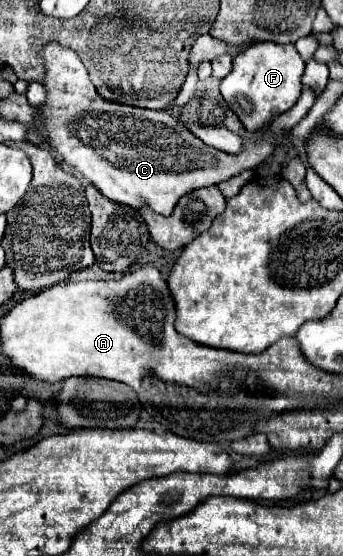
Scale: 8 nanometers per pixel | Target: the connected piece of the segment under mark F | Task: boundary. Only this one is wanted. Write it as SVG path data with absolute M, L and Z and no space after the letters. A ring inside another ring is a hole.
M254 42L234 58L232 72L220 84L220 94L226 100L226 104L230 106L230 110L240 118L244 128L248 132L258 132L264 126L268 126L272 122L272 118L276 118L278 114L284 114L286 110L290 110L298 102L298 98L302 94L302 82L300 82L302 72L304 72L304 60L300 58L294 44Z

